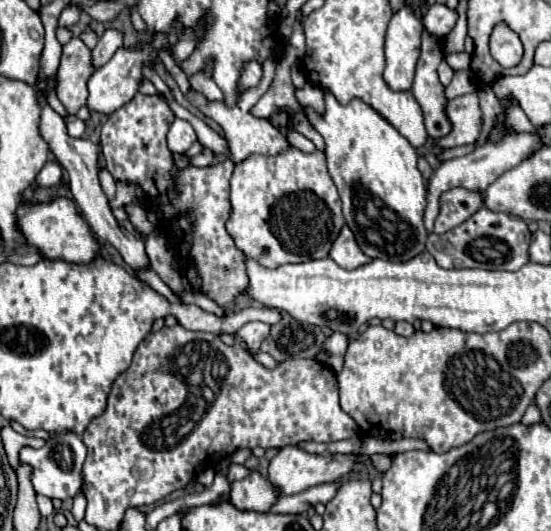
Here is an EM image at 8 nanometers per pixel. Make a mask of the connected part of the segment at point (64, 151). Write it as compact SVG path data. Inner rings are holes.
M42 92L38 94L38 104L40 104L40 136L48 142L50 156L54 156L66 168L66 172L70 176L72 198L76 200L80 212L84 214L86 222L90 224L92 232L98 236L98 240L110 242L112 246L116 246L118 252L122 254L124 262L132 270L146 270L150 266L150 260L148 260L146 250L144 250L144 238L136 238L118 226L118 222L116 222L116 218L108 206L108 198L104 196L104 192L100 188L100 182L98 182L98 146L86 138L70 138L66 132L62 116L50 108L50 104L46 102Z

